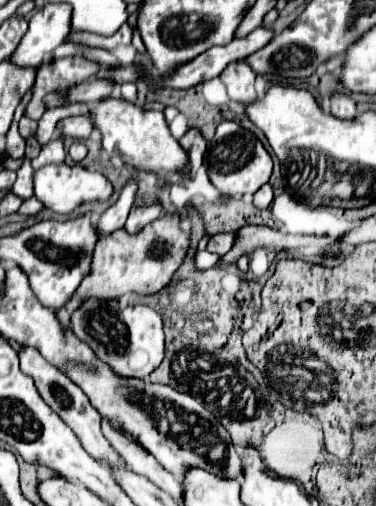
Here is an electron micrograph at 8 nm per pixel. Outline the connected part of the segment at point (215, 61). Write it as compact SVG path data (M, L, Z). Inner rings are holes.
M257 27L243 39L233 39L229 45L217 45L217 47L201 53L193 61L179 67L173 77L159 79L159 83L169 85L169 87L177 87L177 89L189 89L189 87L195 87L203 81L215 79L221 75L225 65L259 51L261 47L265 47L273 39L273 35L275 33L271 29Z

